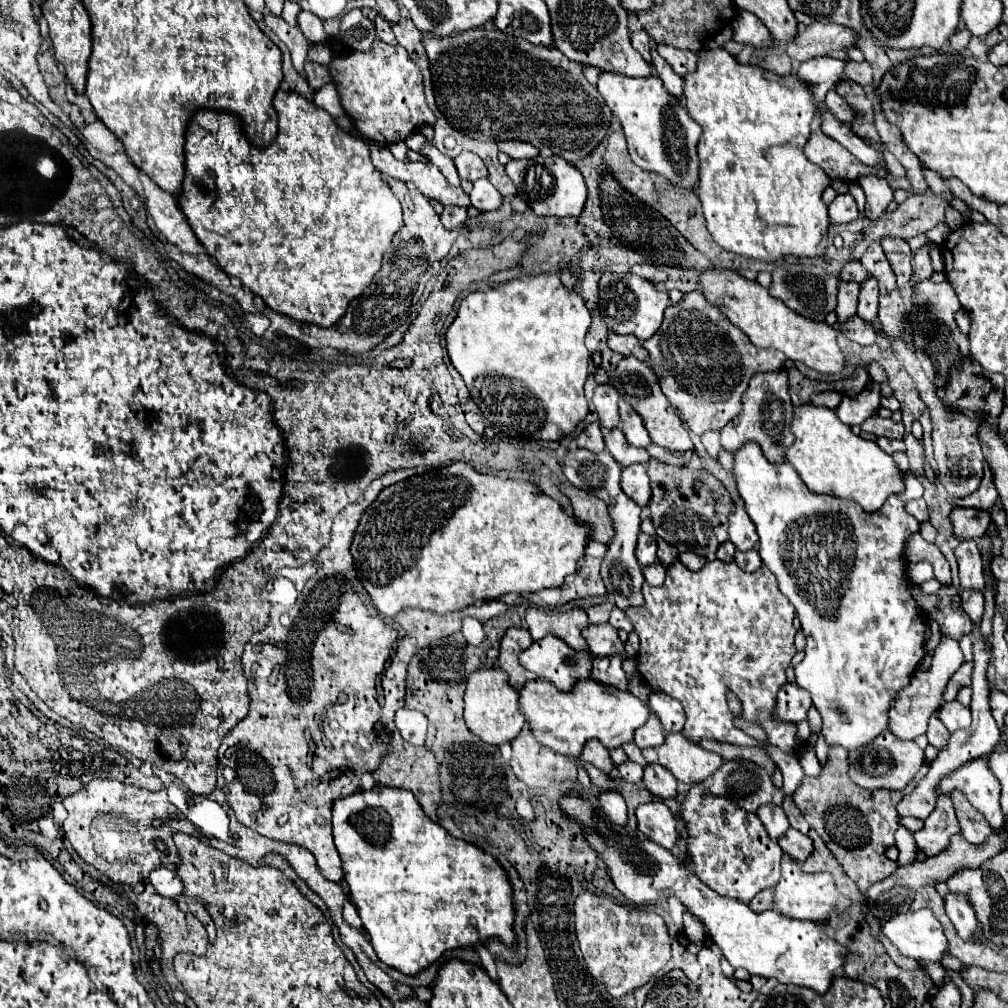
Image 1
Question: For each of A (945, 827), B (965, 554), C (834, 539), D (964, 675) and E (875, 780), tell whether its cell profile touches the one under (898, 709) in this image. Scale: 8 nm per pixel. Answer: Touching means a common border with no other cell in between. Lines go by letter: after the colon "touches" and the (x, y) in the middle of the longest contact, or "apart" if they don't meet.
A: apart
B: apart
C: touches (895, 696)
D: touches (950, 679)
E: touches (898, 737)

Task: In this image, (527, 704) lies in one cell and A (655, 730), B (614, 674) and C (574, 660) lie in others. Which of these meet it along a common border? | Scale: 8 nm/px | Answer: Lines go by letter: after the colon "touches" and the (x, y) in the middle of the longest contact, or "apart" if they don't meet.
A: touches (641, 726)
B: touches (608, 686)
C: touches (557, 688)

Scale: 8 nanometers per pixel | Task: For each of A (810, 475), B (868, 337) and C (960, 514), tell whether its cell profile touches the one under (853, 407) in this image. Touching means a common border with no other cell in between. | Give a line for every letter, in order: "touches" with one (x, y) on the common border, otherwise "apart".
A: touches (840, 419)
B: apart
C: apart

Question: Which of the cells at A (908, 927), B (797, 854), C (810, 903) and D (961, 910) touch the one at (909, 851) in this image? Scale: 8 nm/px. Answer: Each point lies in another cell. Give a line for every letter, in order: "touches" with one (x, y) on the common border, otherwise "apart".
A: apart
B: apart
C: apart
D: apart

